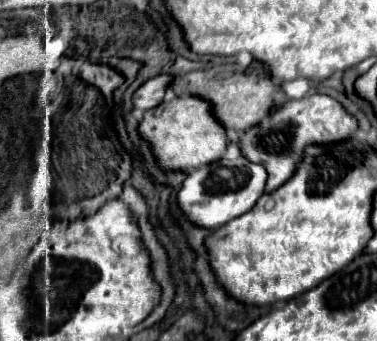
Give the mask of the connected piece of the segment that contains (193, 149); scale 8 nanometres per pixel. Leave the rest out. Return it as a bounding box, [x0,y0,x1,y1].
[140,94,232,172]

